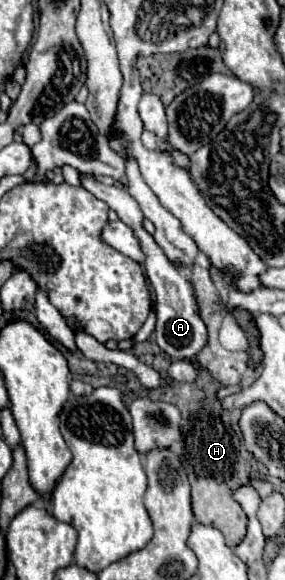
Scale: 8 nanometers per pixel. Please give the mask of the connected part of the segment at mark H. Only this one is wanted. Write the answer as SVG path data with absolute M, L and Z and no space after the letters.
M201 408L199 412L189 416L185 436L185 472L189 476L191 484L191 506L195 520L217 528L223 536L229 548L235 548L243 538L247 530L247 516L243 514L241 506L231 498L231 490L239 488L245 480L245 460L241 458L241 438L233 432L229 424L223 422L223 418L217 412L211 412L207 408Z

